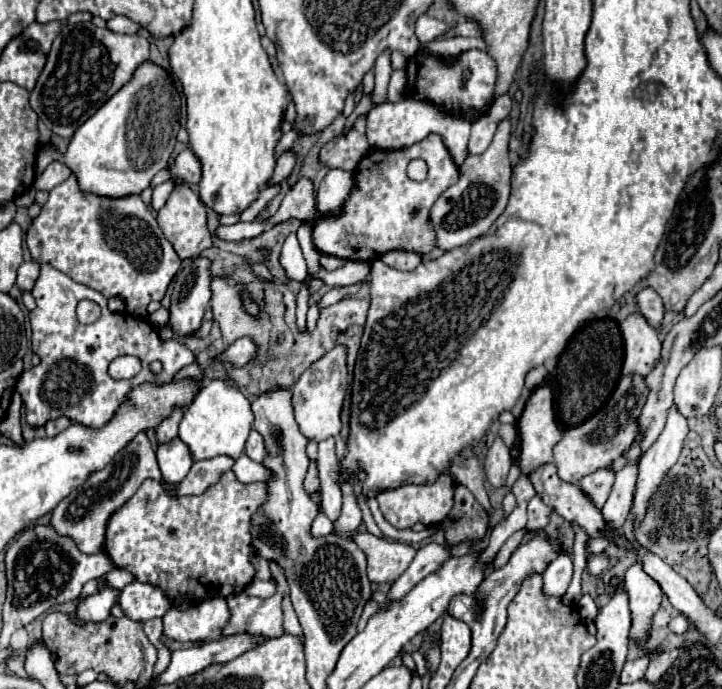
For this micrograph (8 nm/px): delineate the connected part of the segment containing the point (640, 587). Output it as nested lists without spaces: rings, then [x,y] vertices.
[[[632,564],[624,576],[624,590],[630,596],[630,610],[632,610],[632,628],[630,638],[638,648],[644,648],[650,634],[650,624],[658,606],[662,602],[660,586],[640,570],[640,564]]]

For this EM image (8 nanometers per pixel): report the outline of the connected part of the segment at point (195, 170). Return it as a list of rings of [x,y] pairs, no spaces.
[[[186,148],[184,152],[178,154],[178,158],[170,170],[172,170],[172,174],[176,174],[186,184],[198,184],[202,178],[200,160],[196,158],[196,154],[190,148]]]

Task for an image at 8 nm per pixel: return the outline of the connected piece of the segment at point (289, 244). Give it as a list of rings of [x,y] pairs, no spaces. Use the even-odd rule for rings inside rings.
[[[290,236],[286,238],[282,254],[280,254],[280,264],[284,266],[290,280],[302,282],[306,278],[306,262],[296,238],[290,238]]]

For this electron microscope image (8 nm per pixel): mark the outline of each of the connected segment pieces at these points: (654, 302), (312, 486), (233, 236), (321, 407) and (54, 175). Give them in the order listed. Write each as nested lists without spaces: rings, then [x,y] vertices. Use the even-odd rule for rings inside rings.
[[[644,288],[638,296],[636,296],[636,306],[638,310],[648,318],[650,326],[660,332],[660,324],[662,324],[662,318],[664,318],[664,304],[662,304],[662,298],[658,296],[656,290],[652,288]]]
[[[312,462],[312,466],[308,468],[308,474],[306,474],[306,480],[304,480],[304,488],[306,492],[314,492],[314,490],[320,490],[320,482],[318,482],[318,470],[316,470],[316,464]]]
[[[238,221],[230,226],[221,225],[216,230],[216,235],[225,241],[237,241],[245,238],[253,238],[260,235],[260,223],[257,221]]]
[[[336,346],[330,350],[320,362],[314,362],[294,384],[292,388],[292,406],[296,414],[296,422],[300,432],[314,442],[322,442],[326,438],[334,438],[340,434],[340,410],[348,388],[348,372],[346,372],[346,354],[344,346]]]
[[[52,162],[52,164],[42,172],[42,176],[38,176],[34,188],[36,188],[36,190],[52,190],[54,186],[62,184],[70,174],[72,174],[72,170],[70,170],[64,162]]]

